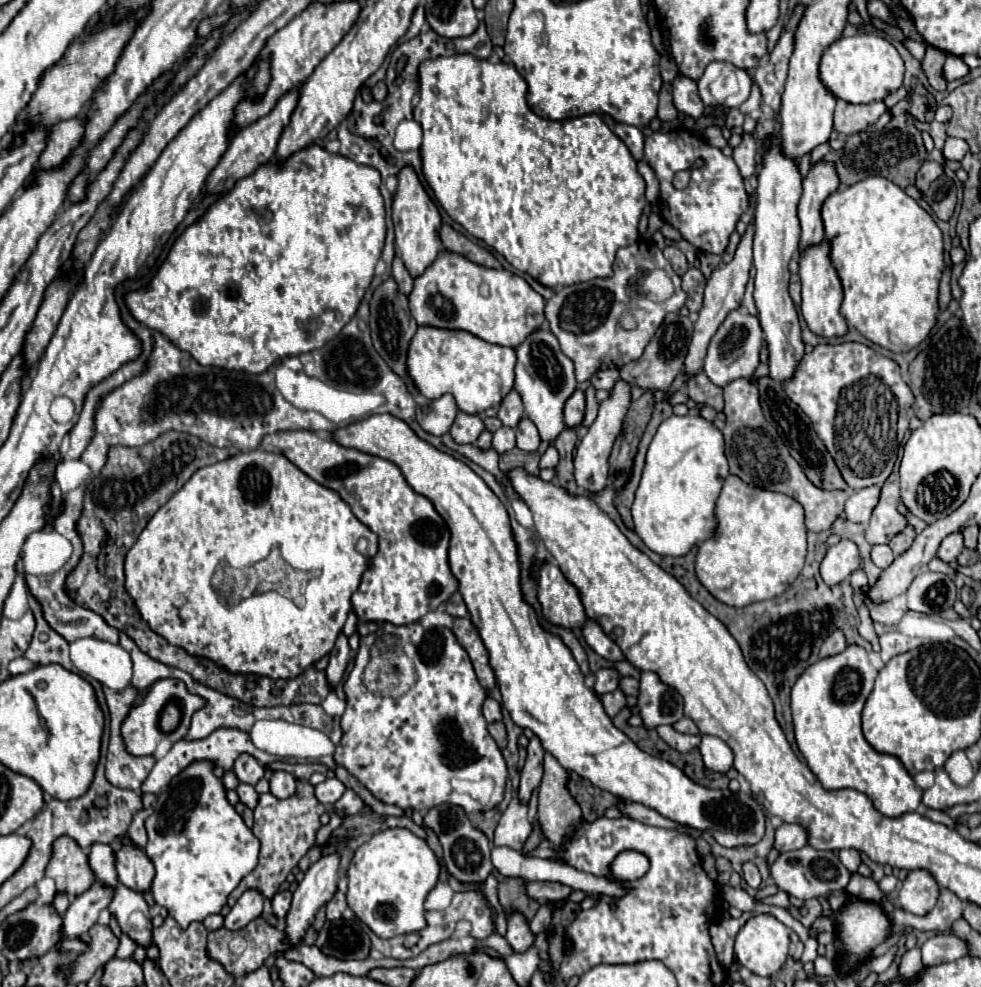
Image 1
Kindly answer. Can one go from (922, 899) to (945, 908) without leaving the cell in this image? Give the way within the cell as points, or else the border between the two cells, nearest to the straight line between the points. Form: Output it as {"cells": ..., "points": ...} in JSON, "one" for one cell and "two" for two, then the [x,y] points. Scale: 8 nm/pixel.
{"cells":"two","points":[[896,905],[911,914],[926,915],[926,913],[934,909],[941,888]]}

